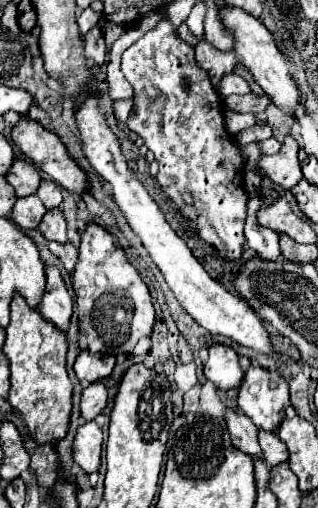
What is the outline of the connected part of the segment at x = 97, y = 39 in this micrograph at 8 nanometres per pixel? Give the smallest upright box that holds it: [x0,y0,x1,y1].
[84,26,104,64]

